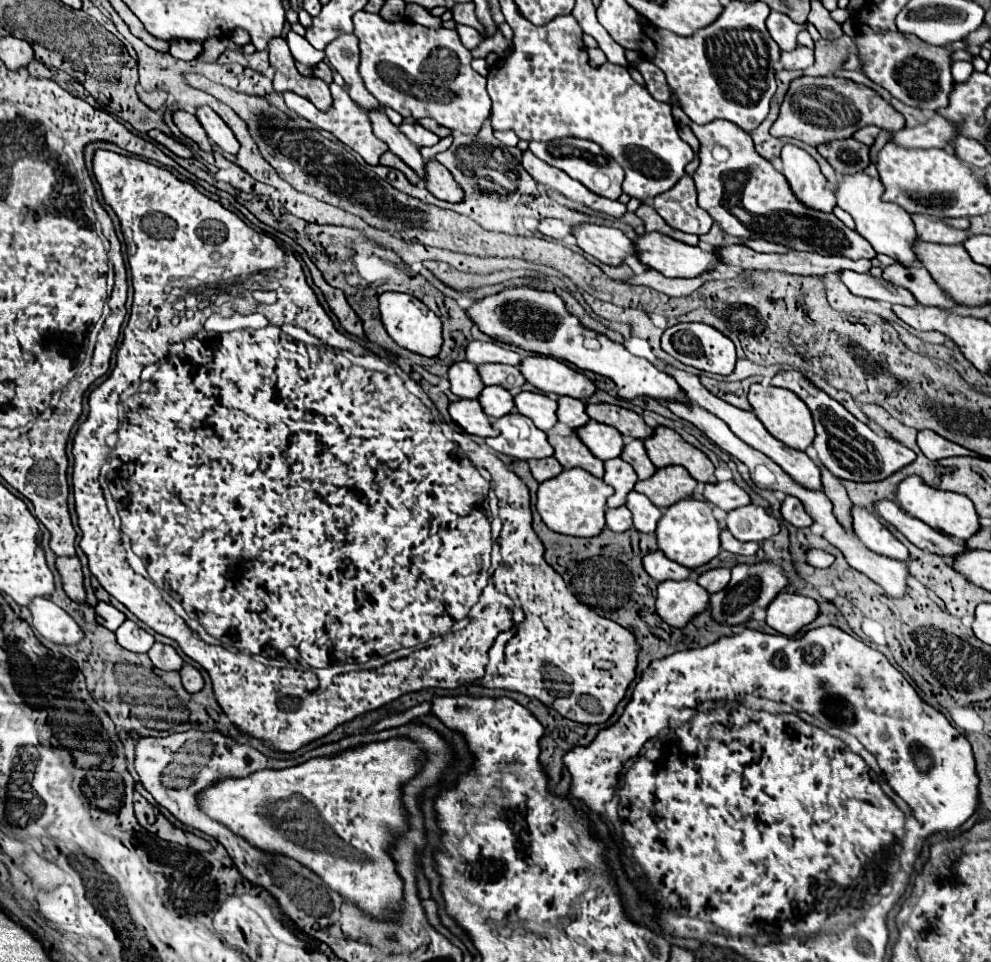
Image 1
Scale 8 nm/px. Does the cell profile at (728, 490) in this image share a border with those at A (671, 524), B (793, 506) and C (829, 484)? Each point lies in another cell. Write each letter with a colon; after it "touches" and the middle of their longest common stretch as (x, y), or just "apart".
A: touches (709, 502)
B: apart
C: apart

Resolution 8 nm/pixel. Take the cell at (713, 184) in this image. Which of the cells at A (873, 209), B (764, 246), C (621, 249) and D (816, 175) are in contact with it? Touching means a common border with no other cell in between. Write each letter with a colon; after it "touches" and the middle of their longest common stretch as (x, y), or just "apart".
A: touches (866, 240)
B: touches (769, 241)
C: apart
D: touches (800, 198)

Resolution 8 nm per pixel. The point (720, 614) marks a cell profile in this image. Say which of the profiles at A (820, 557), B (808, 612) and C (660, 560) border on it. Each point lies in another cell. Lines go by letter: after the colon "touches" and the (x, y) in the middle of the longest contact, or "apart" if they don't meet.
A: apart
B: touches (774, 598)
C: apart

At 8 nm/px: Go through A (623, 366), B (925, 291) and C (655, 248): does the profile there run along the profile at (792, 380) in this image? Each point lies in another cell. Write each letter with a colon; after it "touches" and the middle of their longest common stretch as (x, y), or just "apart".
A: apart
B: apart
C: apart

